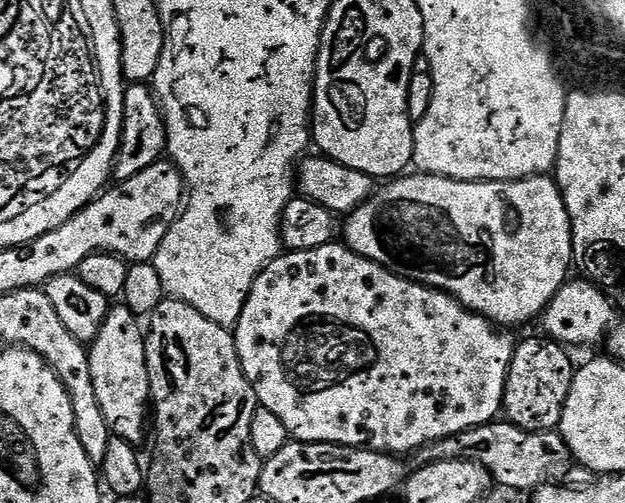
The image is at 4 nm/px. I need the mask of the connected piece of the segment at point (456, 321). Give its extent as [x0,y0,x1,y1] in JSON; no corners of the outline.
[232,243,516,454]

